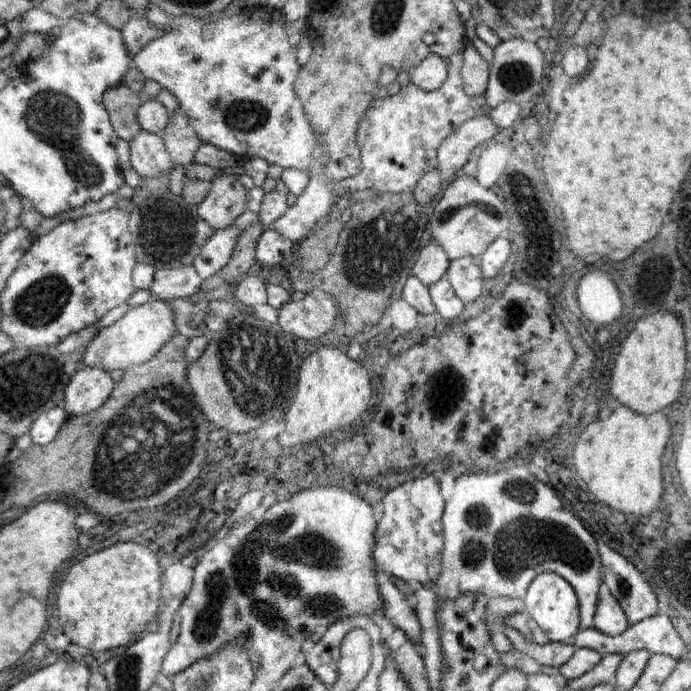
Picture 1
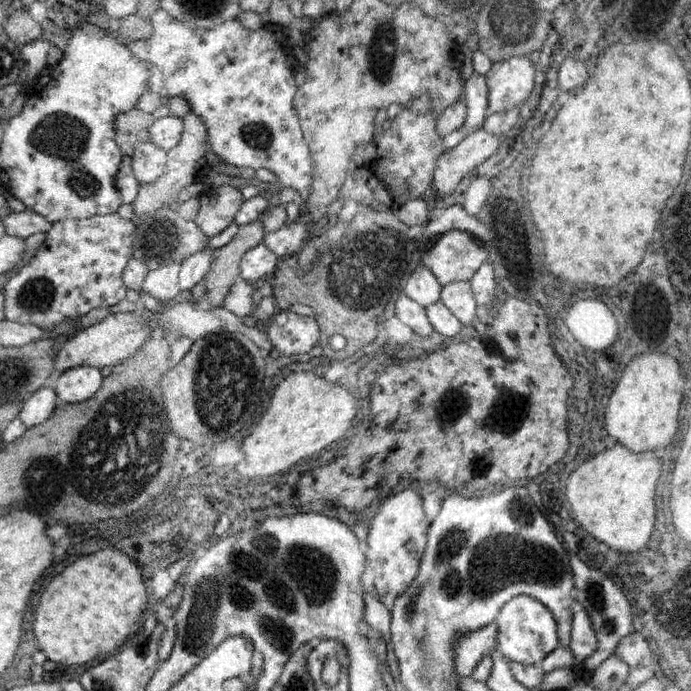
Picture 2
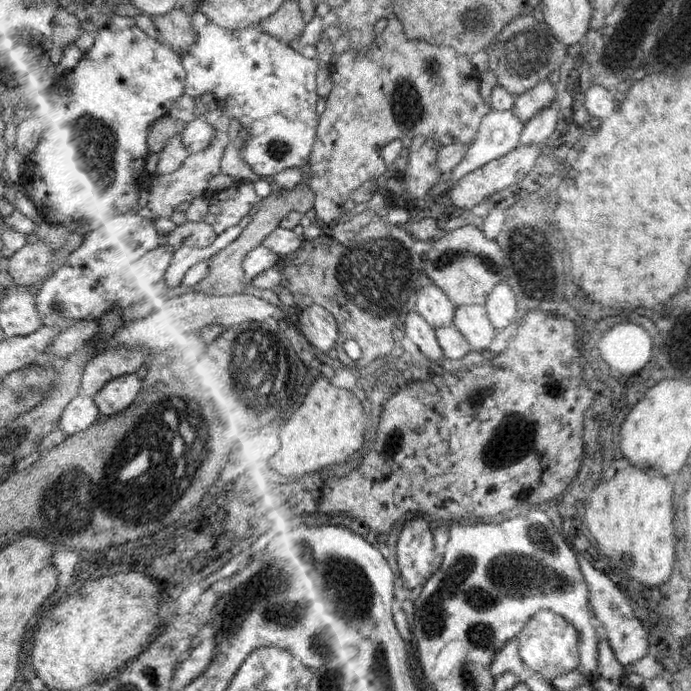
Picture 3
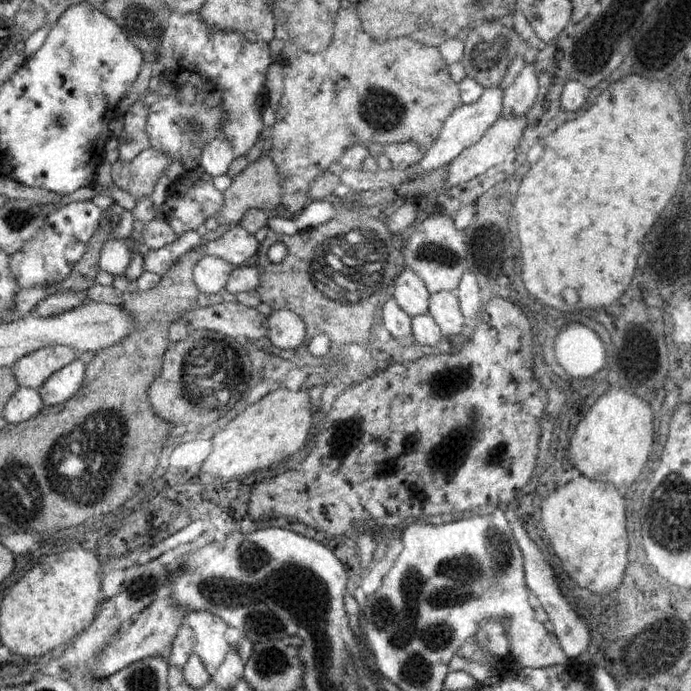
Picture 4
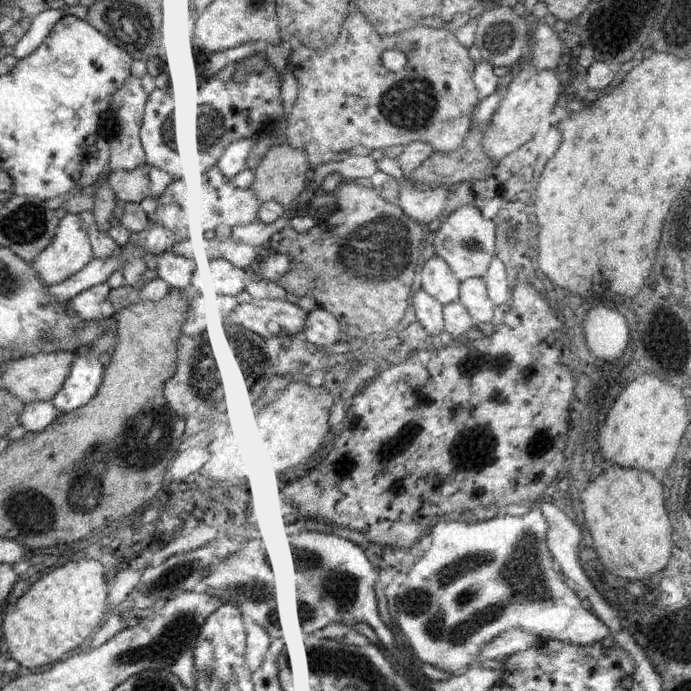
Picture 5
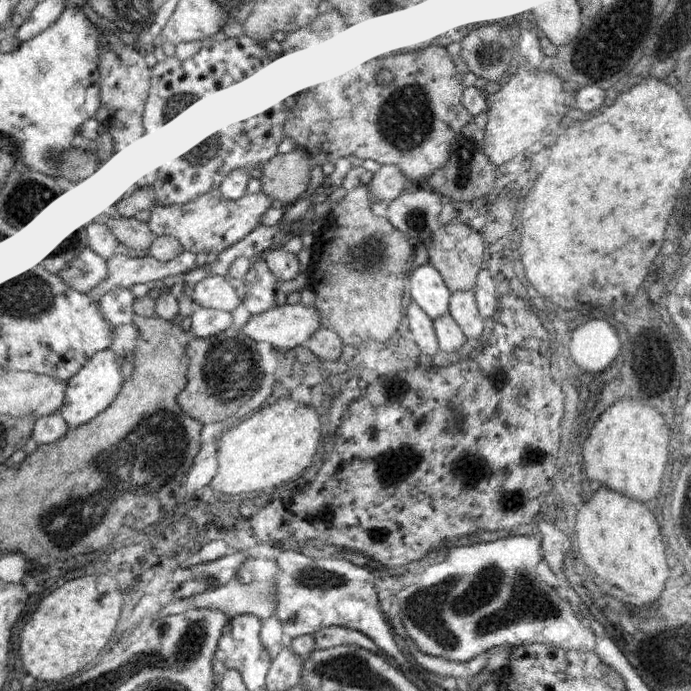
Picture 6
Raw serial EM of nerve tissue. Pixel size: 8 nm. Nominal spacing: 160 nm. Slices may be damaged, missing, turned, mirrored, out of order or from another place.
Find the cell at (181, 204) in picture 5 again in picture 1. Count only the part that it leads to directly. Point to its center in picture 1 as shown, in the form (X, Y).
(228, 200)

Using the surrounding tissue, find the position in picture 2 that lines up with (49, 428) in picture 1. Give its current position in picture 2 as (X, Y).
(39, 417)

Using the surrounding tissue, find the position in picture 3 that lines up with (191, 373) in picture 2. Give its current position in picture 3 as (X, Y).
(227, 359)

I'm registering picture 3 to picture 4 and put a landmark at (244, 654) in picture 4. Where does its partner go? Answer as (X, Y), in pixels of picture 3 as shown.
(309, 674)

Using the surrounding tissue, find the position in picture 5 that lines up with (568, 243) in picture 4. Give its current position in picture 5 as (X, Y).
(591, 223)

